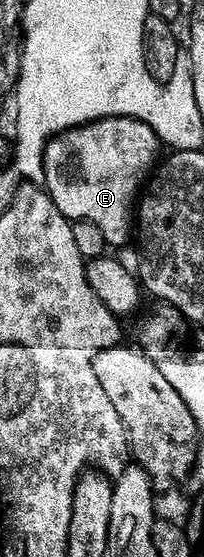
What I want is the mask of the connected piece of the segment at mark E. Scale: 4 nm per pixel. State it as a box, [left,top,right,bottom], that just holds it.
[43,118,162,247]

